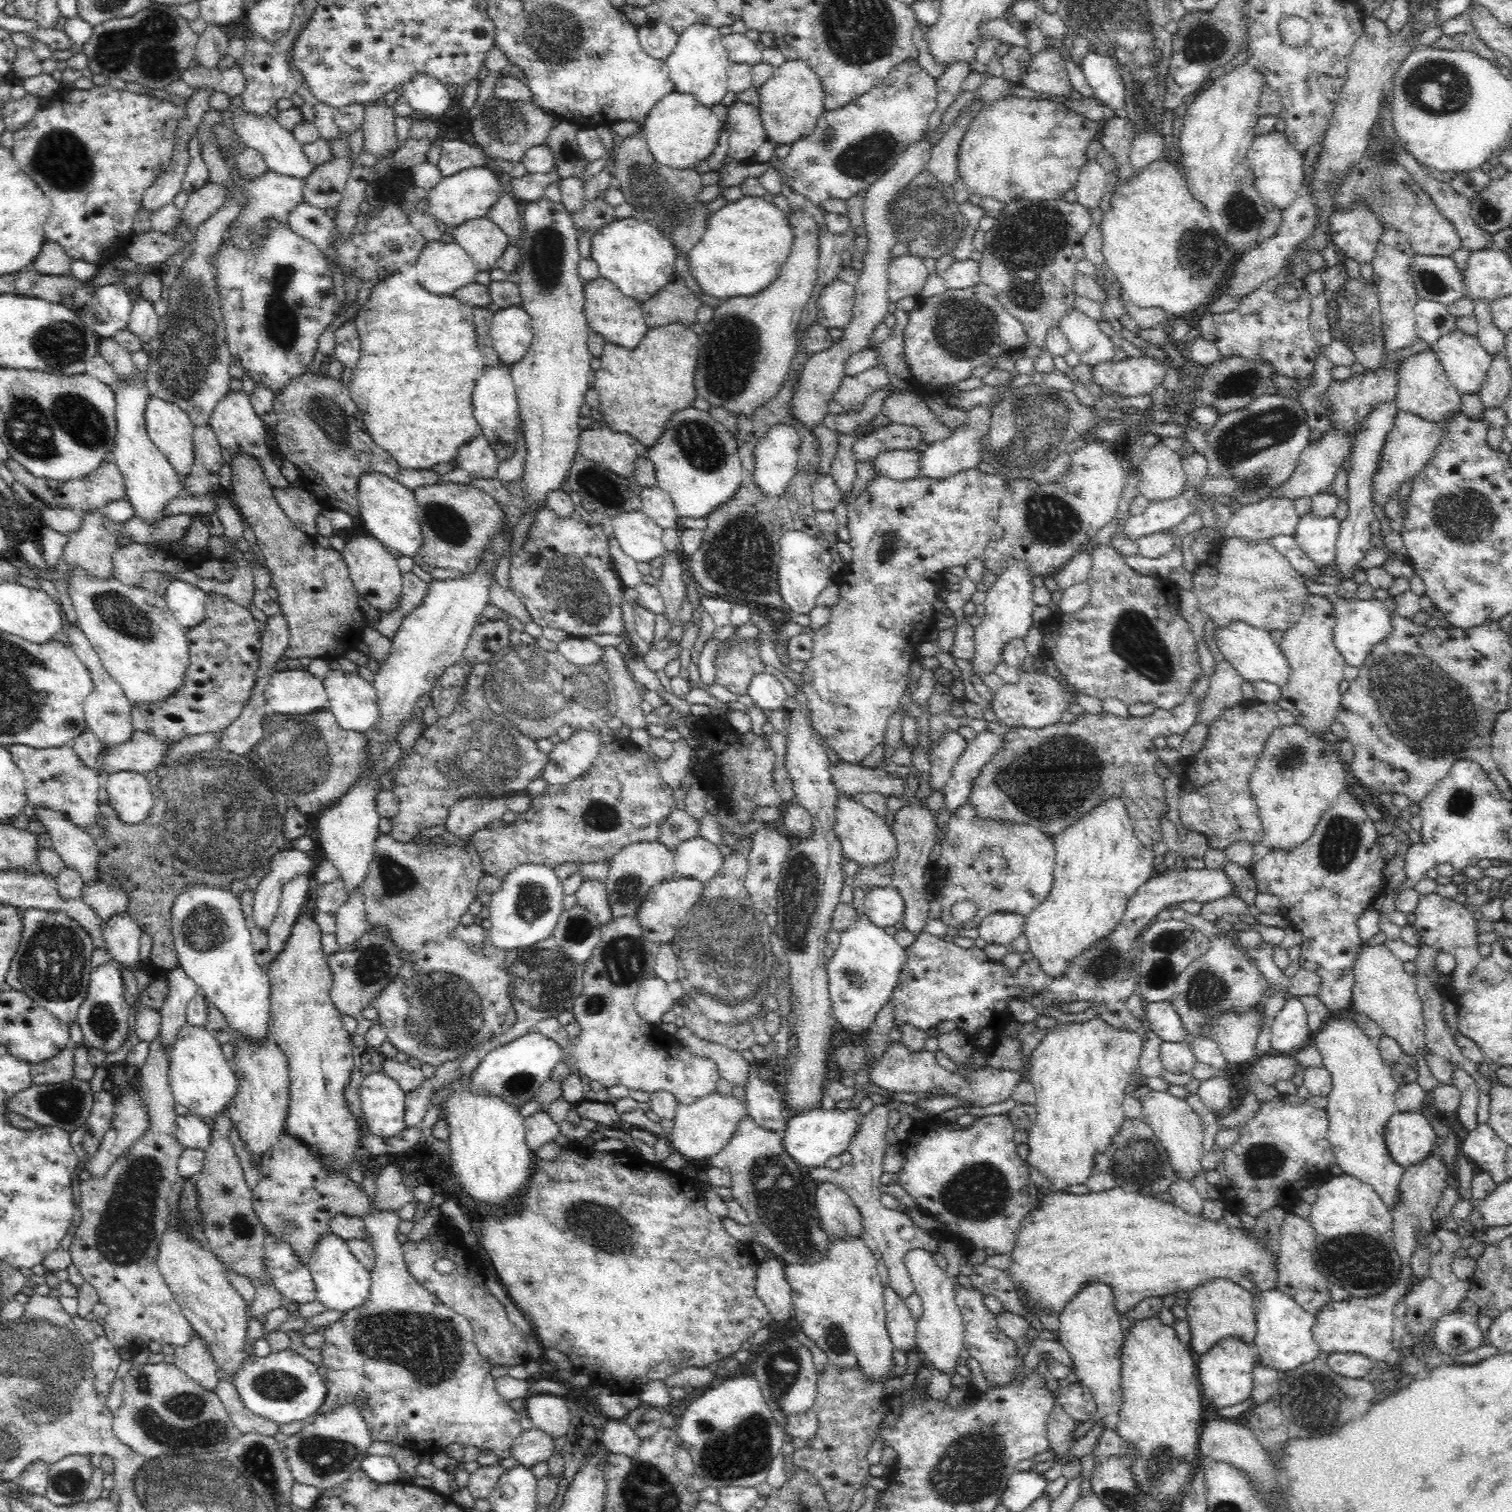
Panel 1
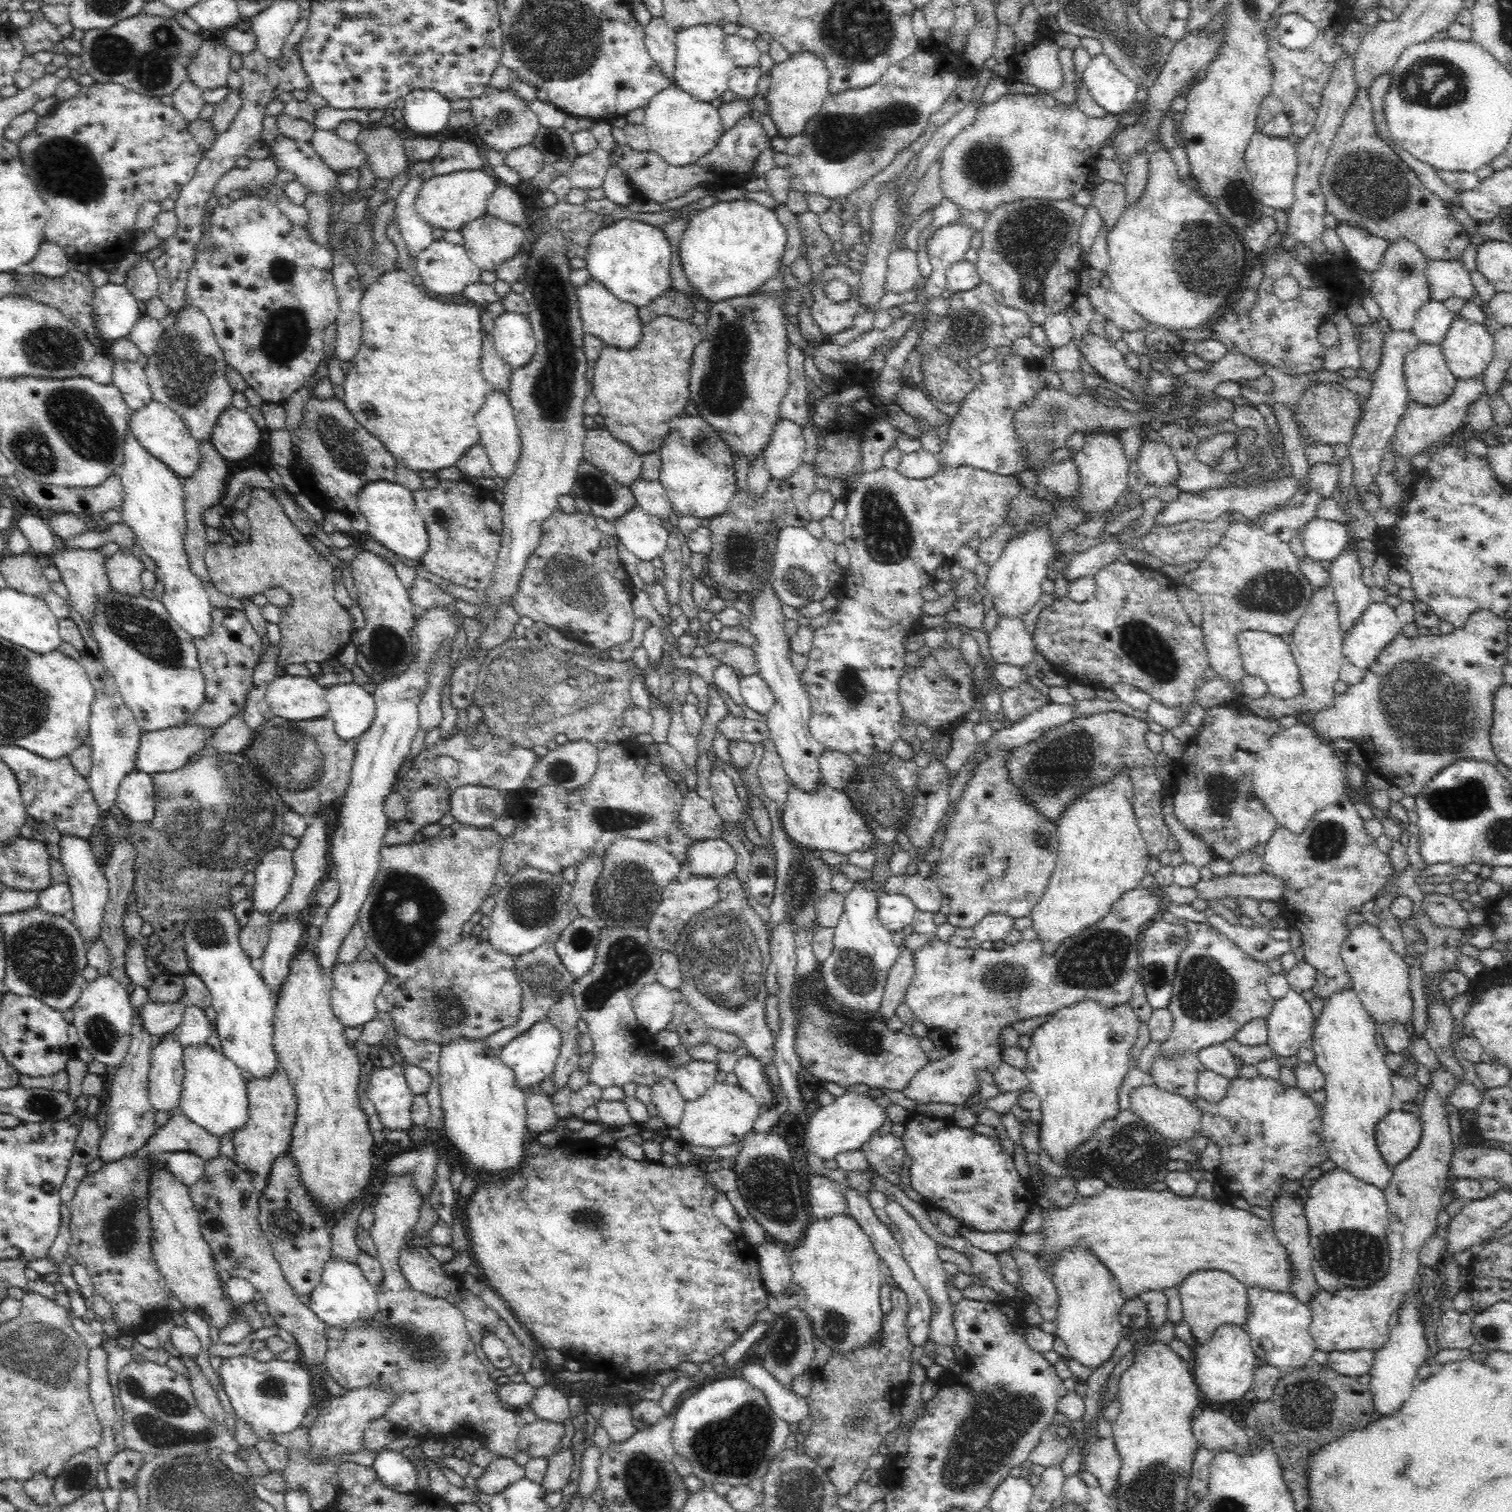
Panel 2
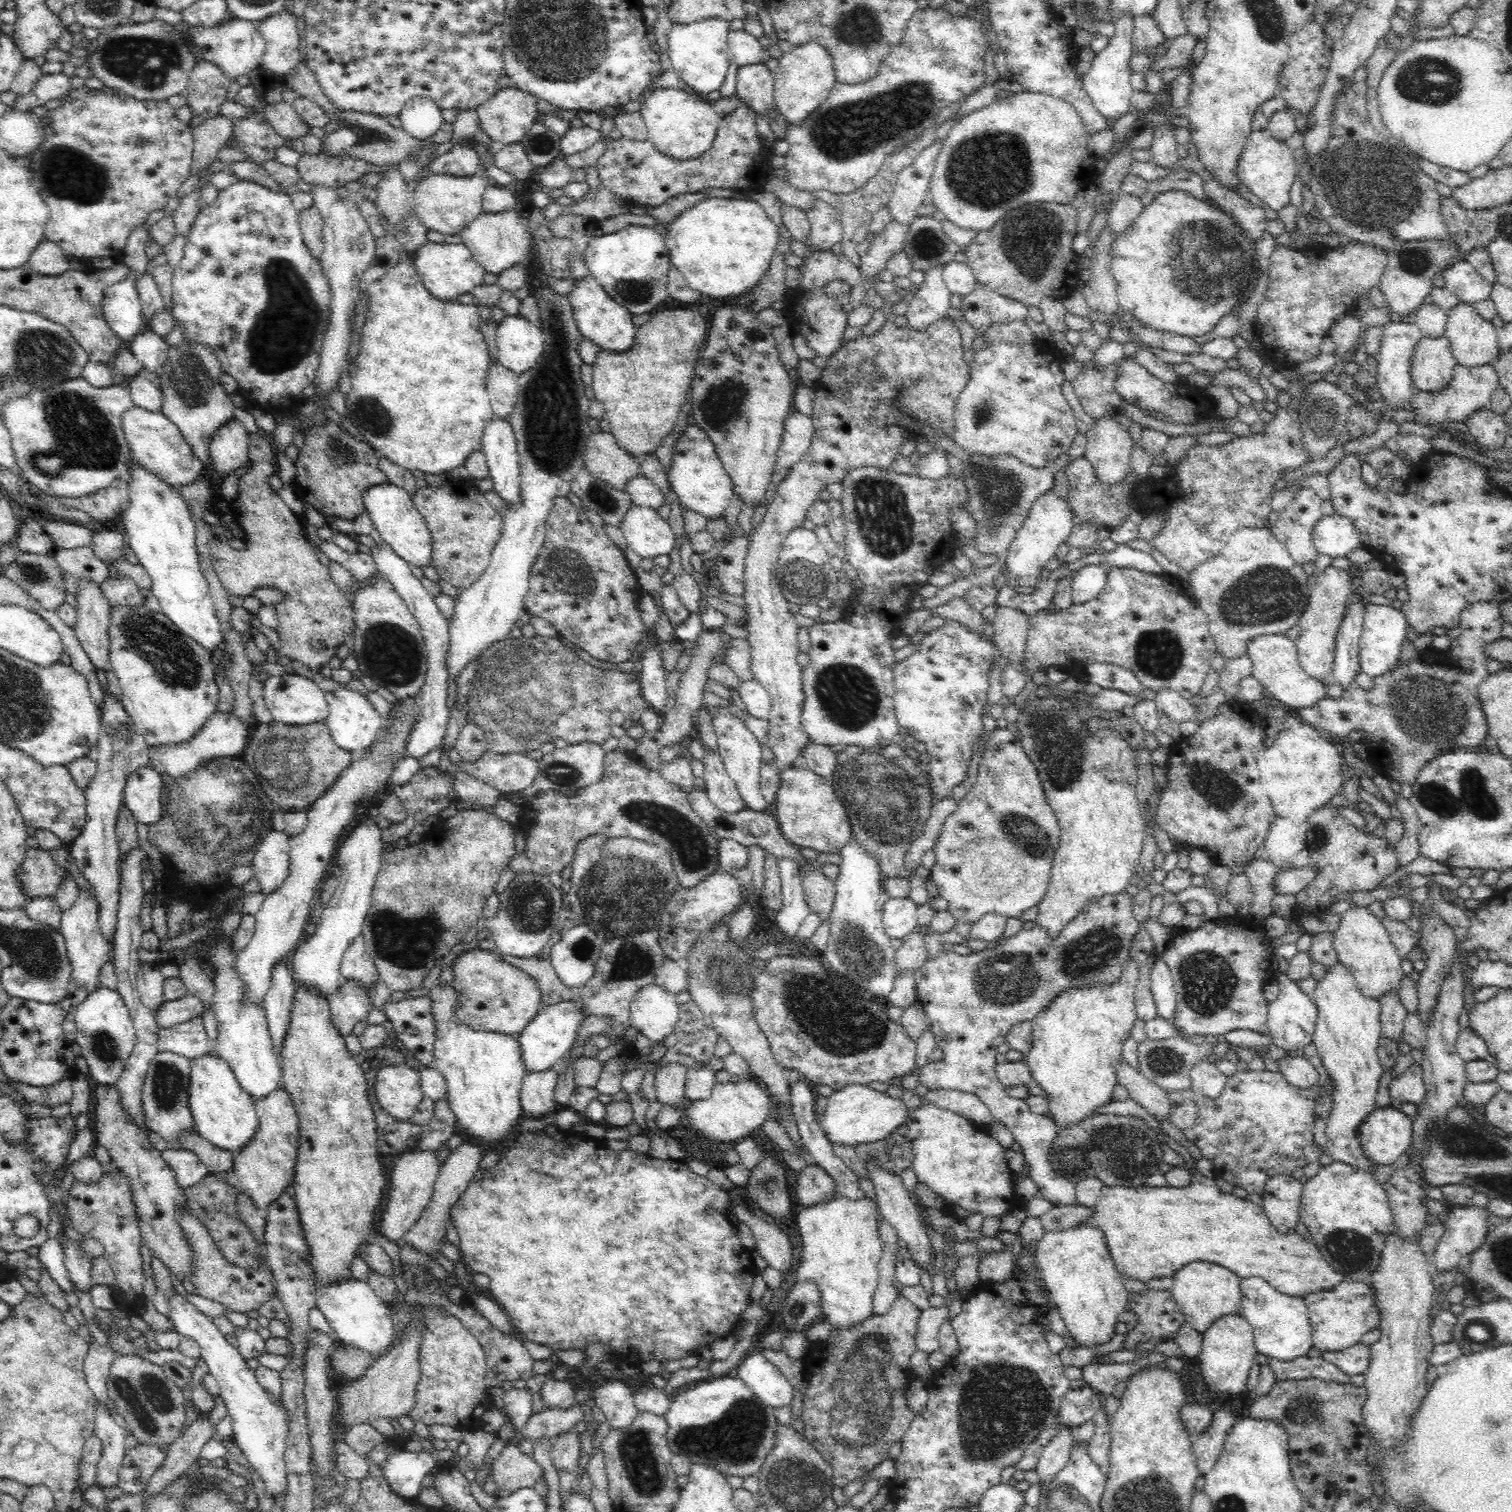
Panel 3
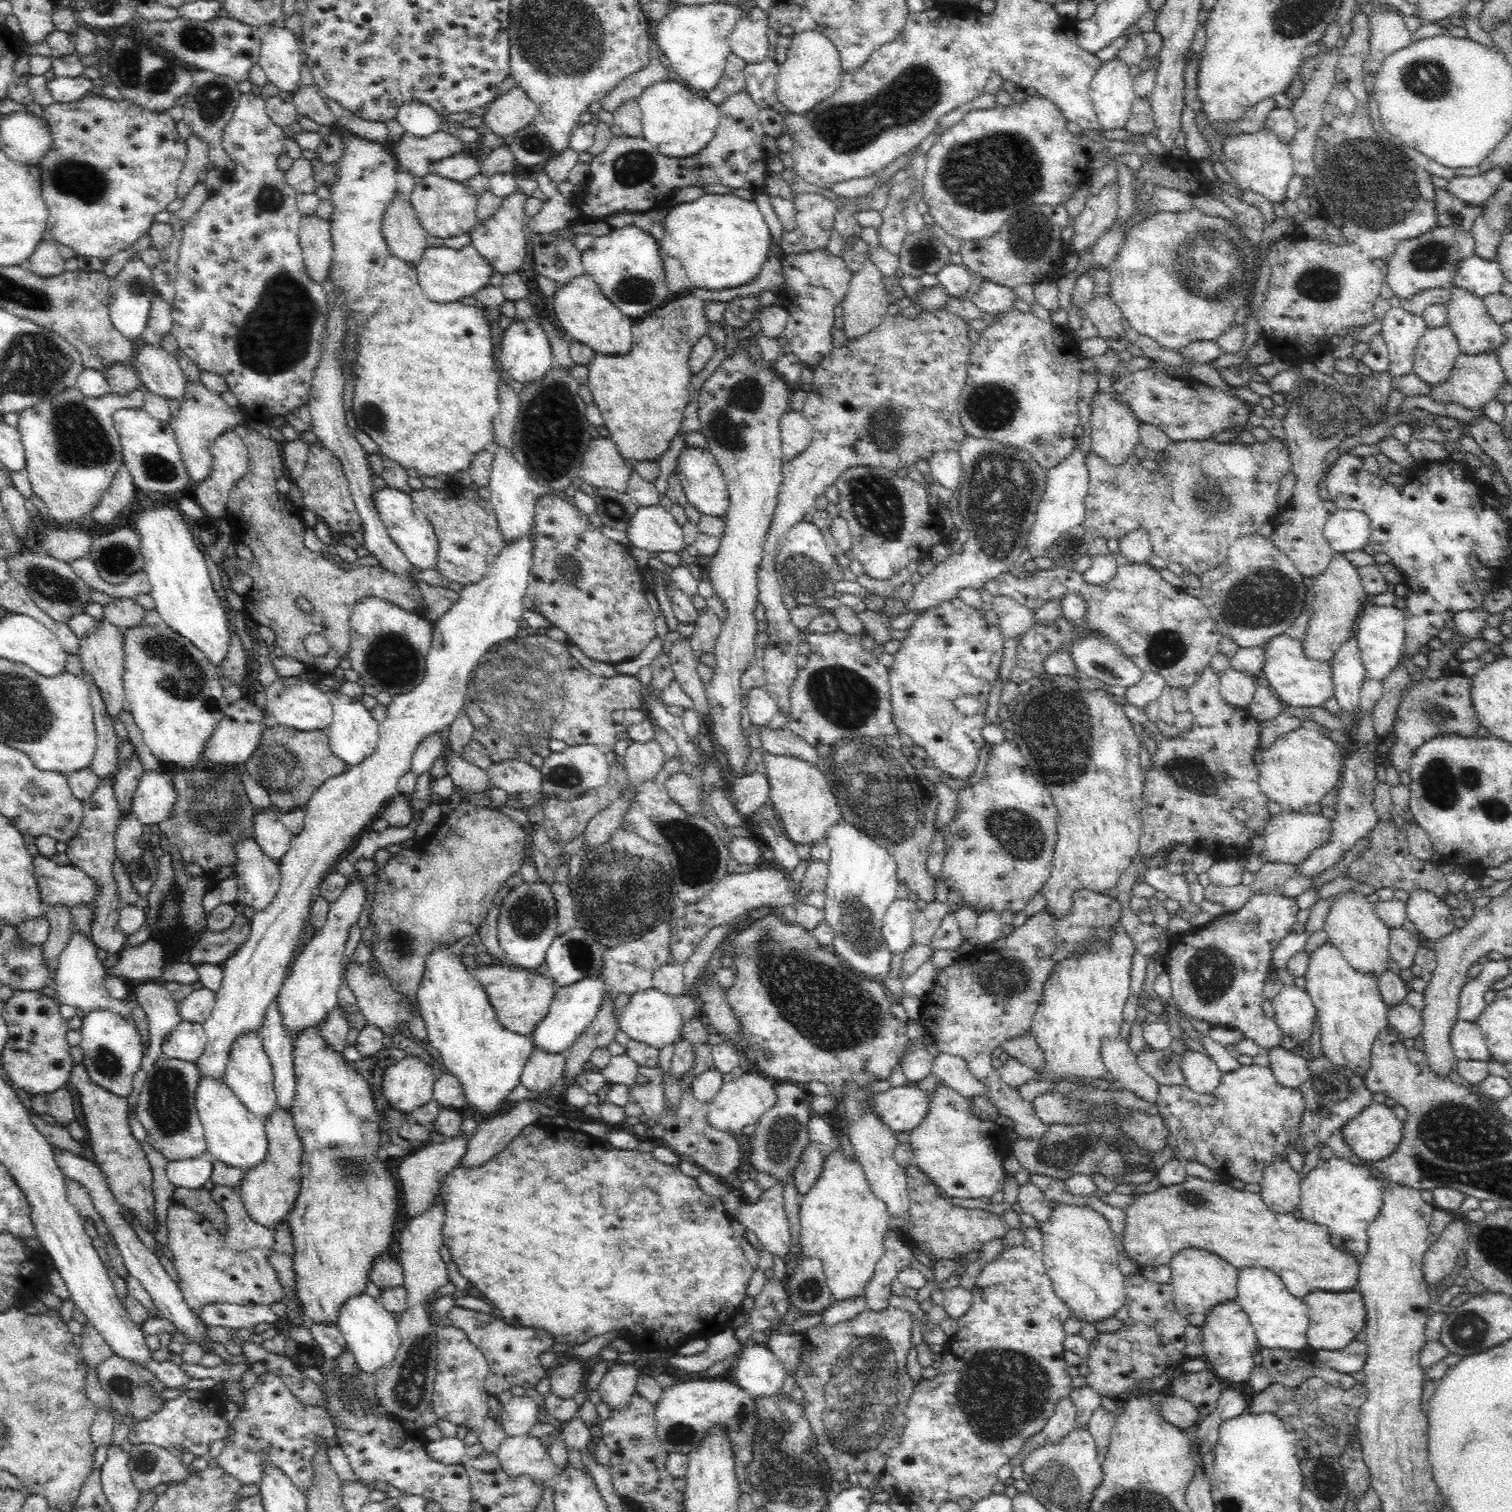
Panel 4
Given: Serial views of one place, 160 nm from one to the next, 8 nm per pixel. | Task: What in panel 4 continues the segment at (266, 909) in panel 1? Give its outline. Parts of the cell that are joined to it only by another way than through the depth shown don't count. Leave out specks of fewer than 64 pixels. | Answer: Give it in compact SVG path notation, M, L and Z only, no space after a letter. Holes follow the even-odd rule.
M254 806L252 824L254 838L262 851L270 857L274 857L280 864L281 856L289 849L293 835L290 835L286 826L278 818L278 808L259 808Z

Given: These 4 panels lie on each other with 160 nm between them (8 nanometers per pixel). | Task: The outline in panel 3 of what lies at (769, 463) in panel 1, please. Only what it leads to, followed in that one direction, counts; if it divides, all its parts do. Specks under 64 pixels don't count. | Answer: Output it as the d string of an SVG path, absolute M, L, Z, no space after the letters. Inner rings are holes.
M793 410L784 422L777 467L785 471L802 460L810 449L814 432L813 420Z

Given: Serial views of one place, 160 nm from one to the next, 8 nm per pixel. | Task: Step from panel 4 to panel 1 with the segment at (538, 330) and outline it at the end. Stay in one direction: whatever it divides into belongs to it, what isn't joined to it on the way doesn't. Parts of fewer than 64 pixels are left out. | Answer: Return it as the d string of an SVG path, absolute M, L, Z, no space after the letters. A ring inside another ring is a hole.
M521 306L499 309L493 314L490 336L502 363L519 363L534 338L531 318Z

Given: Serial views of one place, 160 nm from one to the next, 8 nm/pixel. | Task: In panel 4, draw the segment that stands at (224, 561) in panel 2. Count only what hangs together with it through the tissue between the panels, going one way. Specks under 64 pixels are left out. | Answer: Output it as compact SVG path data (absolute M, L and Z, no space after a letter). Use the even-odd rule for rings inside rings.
M245 423L237 425L232 432L244 442L249 455L246 475L230 491L226 516L236 542L248 546L254 555L251 563L246 562L253 585L242 596L243 608L254 623L272 630L275 643L286 656L303 663L312 674L332 674L350 650L349 622L352 610L360 600L385 600L404 612L425 618L428 603L415 574L402 577L380 564L344 570L336 560L326 561L321 554L306 548L303 542L306 526L301 508L276 489L277 480L284 478L287 470L283 442L277 438L264 438ZM300 596L312 604L310 614L296 605ZM310 634L320 634L330 644L330 650L324 656L312 656L306 650L304 640Z

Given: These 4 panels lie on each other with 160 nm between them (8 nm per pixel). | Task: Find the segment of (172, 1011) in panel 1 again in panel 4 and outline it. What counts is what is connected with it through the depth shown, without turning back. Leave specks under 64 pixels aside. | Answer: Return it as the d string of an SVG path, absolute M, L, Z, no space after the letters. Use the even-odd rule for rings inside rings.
M162 1056L153 1064L138 1094L135 1116L147 1130L147 1145L167 1164L194 1159L207 1151L205 1130L195 1103L198 1082L195 1063Z

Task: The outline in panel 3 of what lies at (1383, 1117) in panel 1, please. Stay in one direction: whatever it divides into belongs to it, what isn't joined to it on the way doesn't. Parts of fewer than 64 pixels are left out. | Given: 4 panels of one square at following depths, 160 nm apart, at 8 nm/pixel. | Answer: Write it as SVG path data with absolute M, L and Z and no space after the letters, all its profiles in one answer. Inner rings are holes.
M1338 961L1325 969L1324 976L1316 981L1314 990L1317 1022L1312 1040L1328 1076L1334 1081L1332 1114L1325 1128L1327 1139L1324 1152L1334 1161L1352 1164L1370 1172L1375 1164L1364 1156L1356 1127L1375 1108L1374 1099L1383 1072L1377 1055L1379 1038L1382 1036L1381 1006L1376 999L1360 991L1356 979L1344 964Z

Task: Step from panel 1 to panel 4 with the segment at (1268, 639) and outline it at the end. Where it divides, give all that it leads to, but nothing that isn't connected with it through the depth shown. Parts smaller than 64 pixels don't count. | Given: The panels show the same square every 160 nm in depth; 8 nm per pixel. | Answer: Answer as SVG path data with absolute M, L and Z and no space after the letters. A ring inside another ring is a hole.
M1285 633L1274 636L1266 644L1266 664L1261 676L1276 692L1280 702L1293 707L1318 708L1334 696L1332 665L1327 660L1314 660L1304 653L1302 643Z

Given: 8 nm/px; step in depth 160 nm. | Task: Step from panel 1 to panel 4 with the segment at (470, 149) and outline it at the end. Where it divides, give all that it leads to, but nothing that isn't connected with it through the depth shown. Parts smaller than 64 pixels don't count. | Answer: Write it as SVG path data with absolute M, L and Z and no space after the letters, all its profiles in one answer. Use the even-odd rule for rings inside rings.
M464 150L454 156L436 161L433 172L444 178L464 183L479 172L479 158L472 151Z

